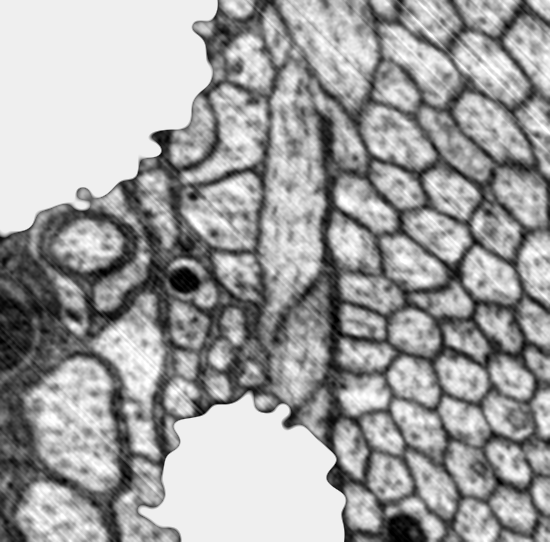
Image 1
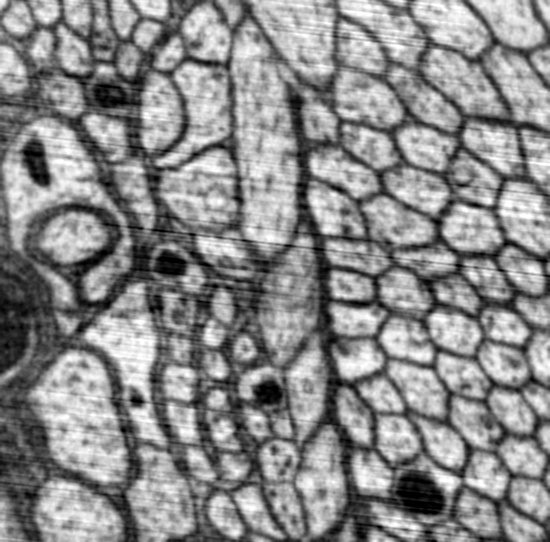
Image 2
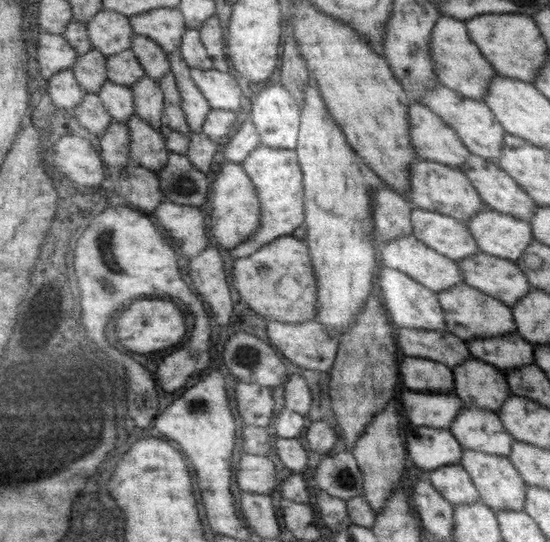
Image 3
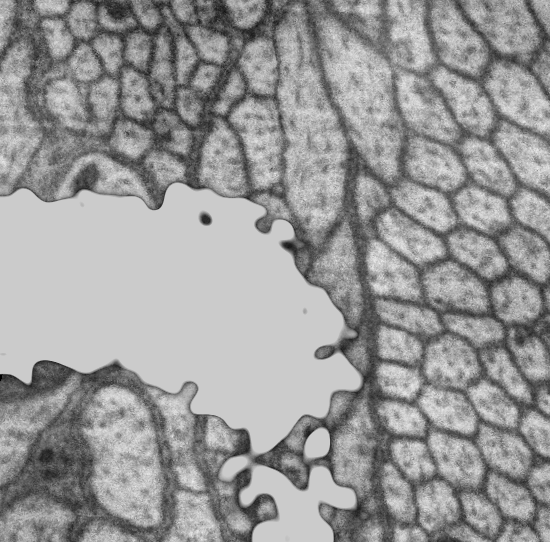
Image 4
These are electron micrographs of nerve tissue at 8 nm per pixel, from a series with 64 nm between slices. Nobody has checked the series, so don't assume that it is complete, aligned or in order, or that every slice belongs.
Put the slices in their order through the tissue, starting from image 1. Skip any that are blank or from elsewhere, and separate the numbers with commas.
1, 2, 3, 4

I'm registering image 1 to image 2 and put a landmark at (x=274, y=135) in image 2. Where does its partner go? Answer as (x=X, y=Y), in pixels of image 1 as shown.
(x=308, y=166)

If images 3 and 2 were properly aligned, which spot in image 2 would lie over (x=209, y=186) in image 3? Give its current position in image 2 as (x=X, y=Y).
(x=141, y=96)

